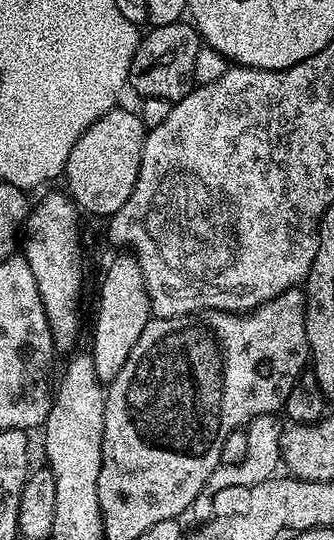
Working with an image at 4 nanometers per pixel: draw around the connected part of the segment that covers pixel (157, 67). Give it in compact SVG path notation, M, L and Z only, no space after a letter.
M180 21L151 27L148 32L140 38L137 53L133 53L131 67L127 70L130 90L149 99L183 99L196 86L193 61L197 61L201 46L198 31L190 22Z

